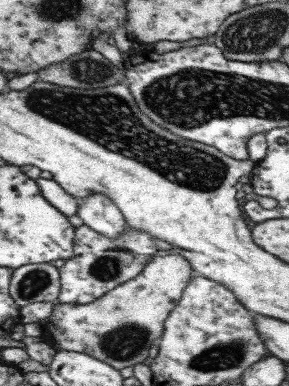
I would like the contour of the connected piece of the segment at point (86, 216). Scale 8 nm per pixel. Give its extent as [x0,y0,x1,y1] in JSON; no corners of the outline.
[79,194,128,240]

